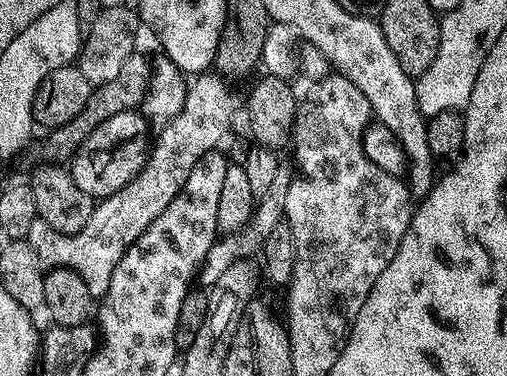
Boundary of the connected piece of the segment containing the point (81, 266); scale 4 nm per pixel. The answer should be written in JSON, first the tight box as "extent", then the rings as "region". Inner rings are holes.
{"extent":[25,75,231,299],"region":[[[213,75],[196,76],[188,84],[181,111],[177,111],[177,115],[173,115],[171,120],[158,130],[159,138],[156,141],[154,138],[150,146],[147,166],[121,191],[102,198],[96,204],[93,215],[89,215],[89,223],[85,223],[81,231],[76,233],[53,231],[49,223],[36,219],[25,240],[31,244],[33,251],[37,251],[37,259],[43,262],[44,266],[52,269],[72,269],[74,273],[81,275],[81,279],[85,279],[85,287],[89,287],[89,295],[92,299],[104,297],[109,291],[109,283],[113,280],[113,271],[117,271],[117,263],[121,263],[127,248],[151,226],[153,219],[157,219],[161,211],[165,211],[165,207],[169,207],[169,203],[173,203],[175,196],[185,187],[185,179],[189,179],[193,167],[206,158],[203,156],[219,140],[222,142],[228,136],[227,124],[231,121],[231,99],[227,95],[225,85],[226,82],[222,78]]]}

